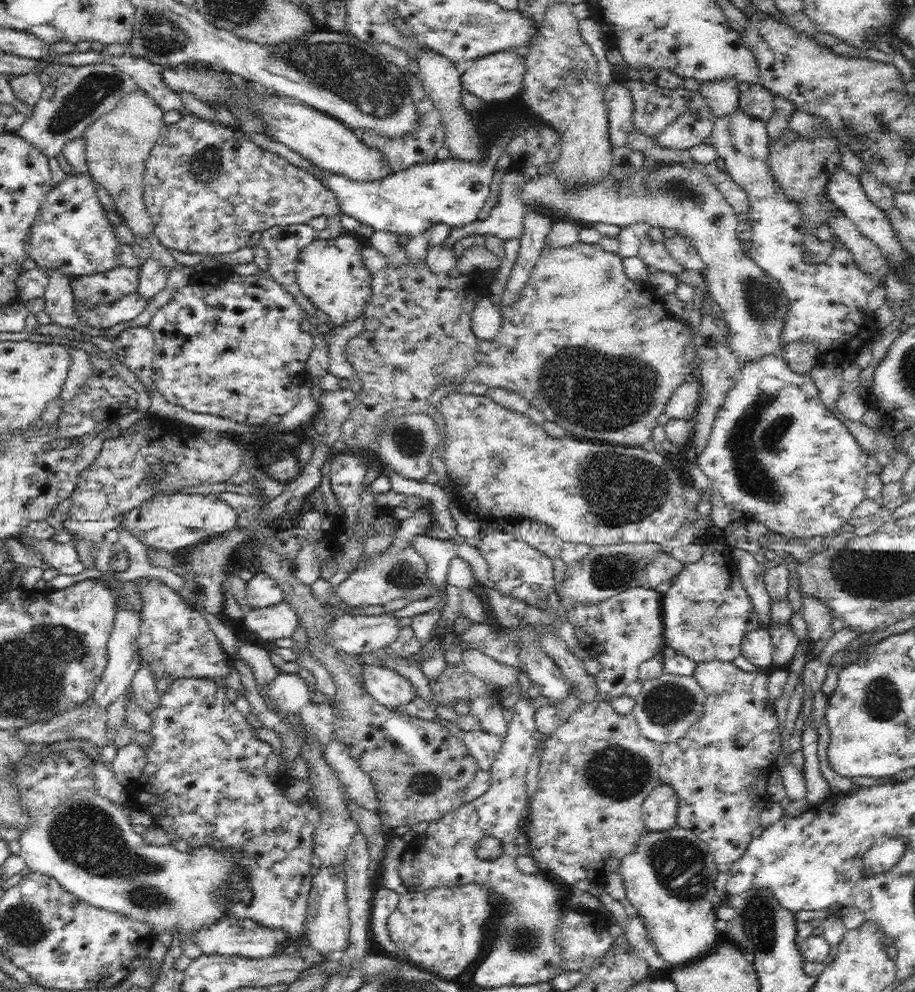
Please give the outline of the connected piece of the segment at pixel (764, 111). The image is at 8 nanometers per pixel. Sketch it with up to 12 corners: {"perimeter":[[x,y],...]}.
{"perimeter":[[742,81],[738,106],[768,124],[775,93]]}

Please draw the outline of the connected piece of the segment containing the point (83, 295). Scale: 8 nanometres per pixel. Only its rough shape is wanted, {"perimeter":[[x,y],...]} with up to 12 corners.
{"perimeter":[[140,266],[71,277],[77,308],[136,293]]}

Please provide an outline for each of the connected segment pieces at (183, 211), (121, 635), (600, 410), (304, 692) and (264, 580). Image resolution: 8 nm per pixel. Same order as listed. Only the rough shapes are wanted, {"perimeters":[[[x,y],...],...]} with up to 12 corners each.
{"perimeters":[[[183,110],[147,159],[159,253],[340,212],[306,164]],[[117,612],[93,703],[107,707],[141,667],[140,616]],[[600,242],[544,245],[463,390],[644,446],[694,330]],[[280,673],[270,696],[287,713],[315,698],[298,674]],[[266,573],[247,578],[250,610],[283,600],[286,587]]]}

